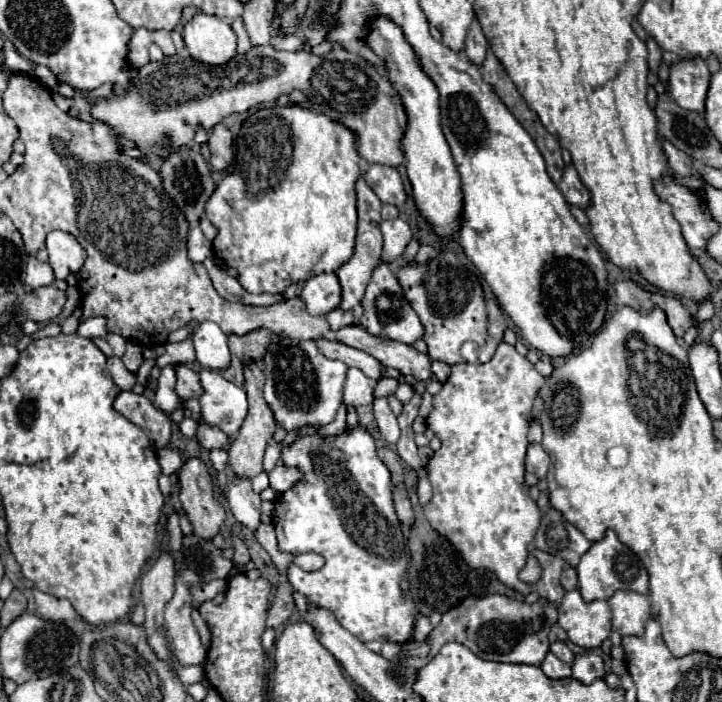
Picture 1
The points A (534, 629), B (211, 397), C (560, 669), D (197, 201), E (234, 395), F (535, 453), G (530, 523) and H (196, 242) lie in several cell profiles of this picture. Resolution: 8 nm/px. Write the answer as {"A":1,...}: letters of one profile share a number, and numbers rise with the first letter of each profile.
{"A":1,"B":2,"C":3,"D":4,"E":2,"F":5,"G":6,"H":7}

